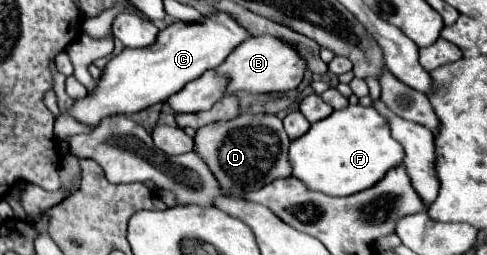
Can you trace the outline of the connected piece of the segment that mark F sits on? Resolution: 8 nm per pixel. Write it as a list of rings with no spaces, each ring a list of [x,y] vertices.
[[[348,105],[342,111],[334,111],[330,117],[316,121],[308,133],[290,143],[288,159],[292,165],[292,177],[302,181],[310,191],[326,195],[350,195],[360,189],[368,189],[384,177],[388,169],[402,163],[404,149],[390,135],[386,119],[372,107]]]

